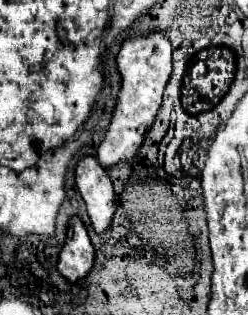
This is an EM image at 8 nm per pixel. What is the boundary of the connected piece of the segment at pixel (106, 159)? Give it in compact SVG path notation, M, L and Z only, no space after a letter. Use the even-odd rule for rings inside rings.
M153 30L145 36L125 38L117 54L117 70L121 76L121 88L117 102L105 132L103 142L97 148L97 160L103 168L109 168L121 160L131 160L141 146L145 132L151 128L155 114L161 106L165 84L171 76L171 44L161 30Z

